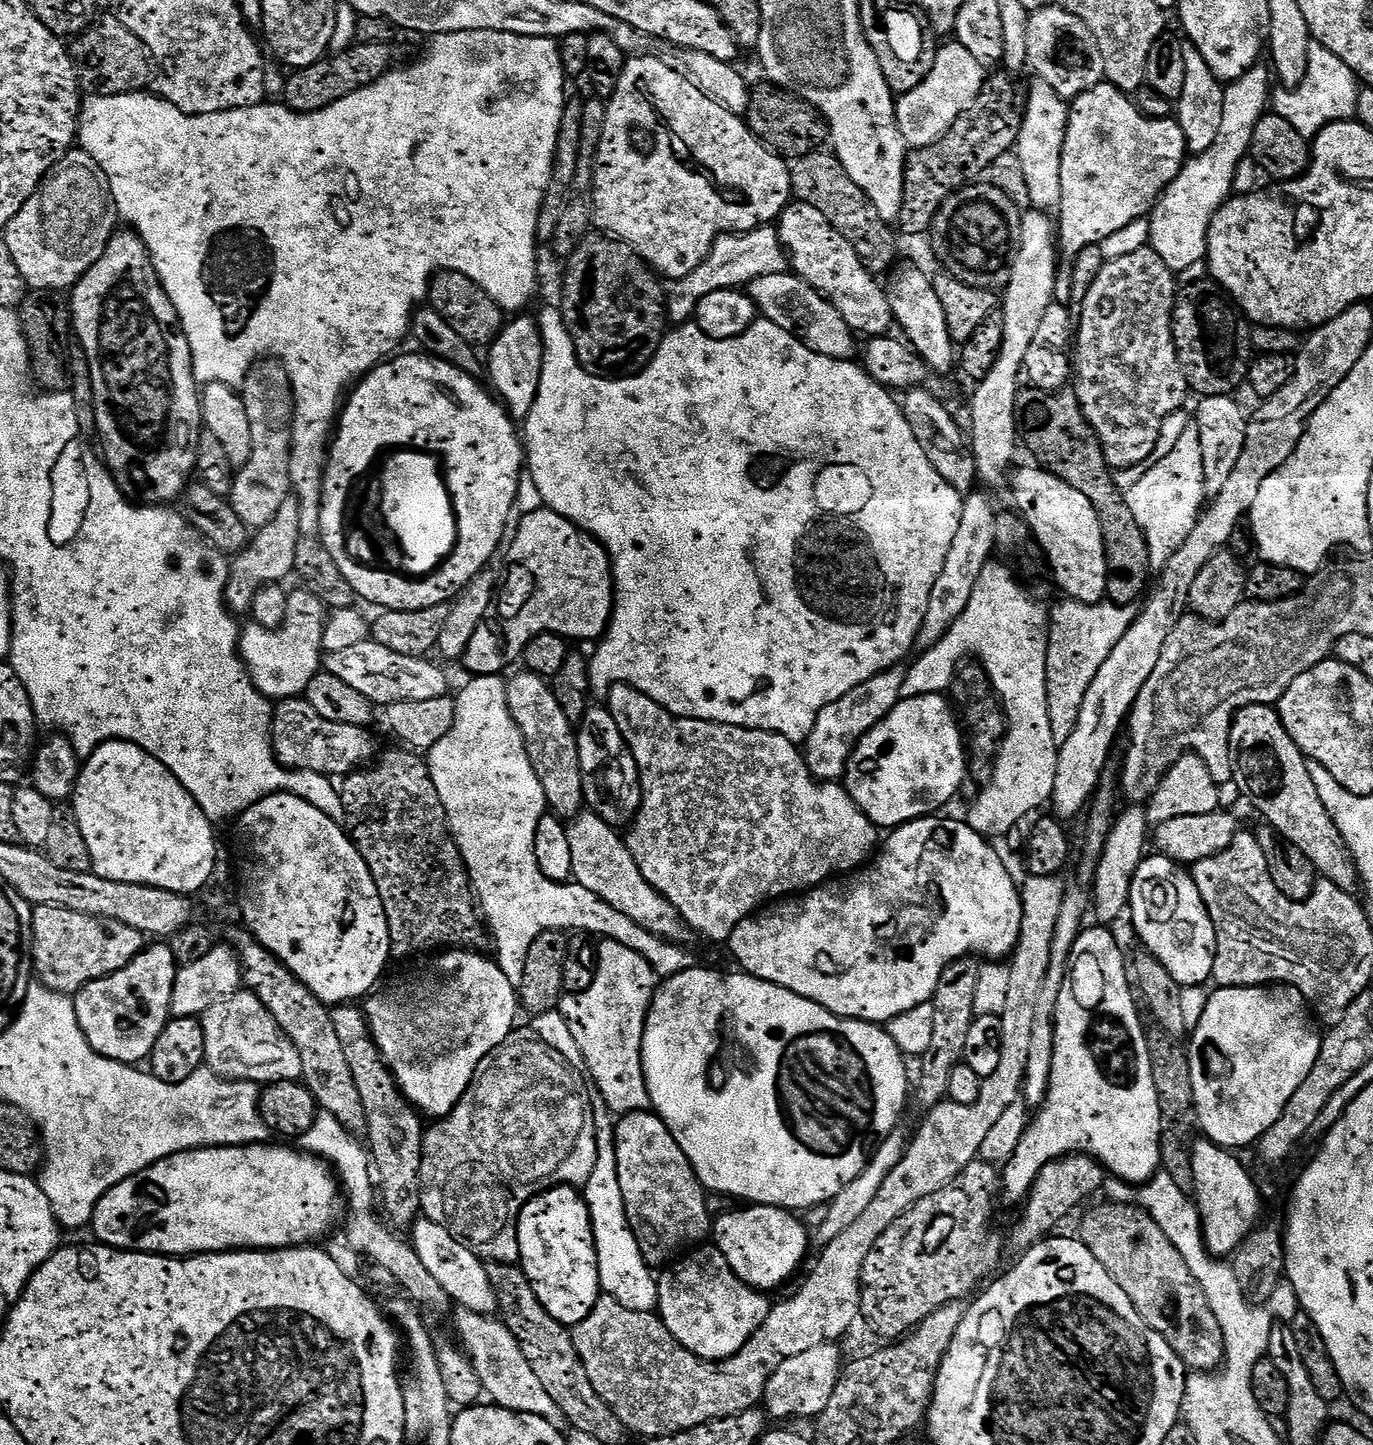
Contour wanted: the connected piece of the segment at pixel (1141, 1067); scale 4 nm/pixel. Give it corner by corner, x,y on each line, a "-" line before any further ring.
1091,926
1085,927
1083,931
1080,933
1080,937
1076,939
1074,942
1074,946
1072,947
1072,957
1070,960
1070,967
1068,970
1068,975
1064,978
1064,985
1062,986
1062,990
1058,994
1058,1002
1056,1003
1056,1033
1054,1034
1054,1066
1050,1070
1050,1086
1048,1087
1048,1093
1046,1094
1046,1098
1044,1099
1044,1103
1040,1105
1038,1111
1031,1117
1030,1123
1028,1125
1028,1129
1022,1134
1022,1142
1018,1142
1018,1146
1014,1150
1014,1154
1008,1161
1003,1165
1002,1168
1002,1196
1009,1200
1010,1203
1019,1205
1021,1201
1027,1197
1028,1193
1032,1191
1032,1184
1036,1180
1037,1171
1044,1167
1044,1165
1050,1163
1052,1160
1058,1160
1061,1156
1070,1156
1073,1154
1083,1154
1086,1156
1092,1156
1096,1161
1098,1161
1102,1167
1104,1167
1115,1179
1118,1180
1126,1180
1129,1184
1144,1184
1148,1180
1152,1179
1153,1176
1156,1175
1157,1172
1161,1171
1162,1165
1160,1162
1160,1142
1162,1139
1162,1131
1160,1132
1160,1124
1162,1125
1162,1117
1159,1108
1158,1102
1158,1092
1154,1086
1154,1075
1151,1070
1151,1052
1148,1049
1148,1037
1146,1035
1146,1027
1144,1028
1144,1024
1140,1021
1140,1012
1136,1009
1136,1000
1137,997
1134,995
1134,984
1130,979
1130,968
1126,963
1126,956
1124,960
1124,952
1120,949
1120,944
1115,940
1114,937
1111,936
1109,929
1104,926
1095,926
1096,928
1091,928

